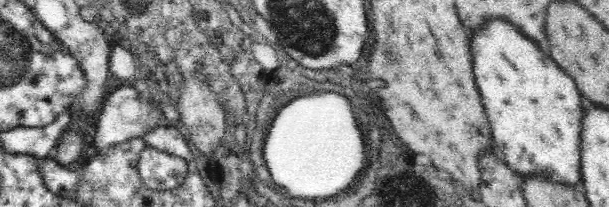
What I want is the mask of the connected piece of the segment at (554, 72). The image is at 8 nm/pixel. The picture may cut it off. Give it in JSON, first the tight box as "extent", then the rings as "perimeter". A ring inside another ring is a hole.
{"extent":[472,21,582,185],"perimeter":[[[490,21],[476,37],[472,39],[474,49],[474,73],[482,93],[482,103],[486,107],[490,125],[492,125],[492,141],[494,151],[502,153],[502,159],[512,171],[518,171],[523,179],[533,176],[546,176],[552,183],[576,185],[582,182],[581,143],[582,143],[582,101],[580,91],[548,55],[544,55],[538,45],[526,39],[514,25],[506,21]]]}

